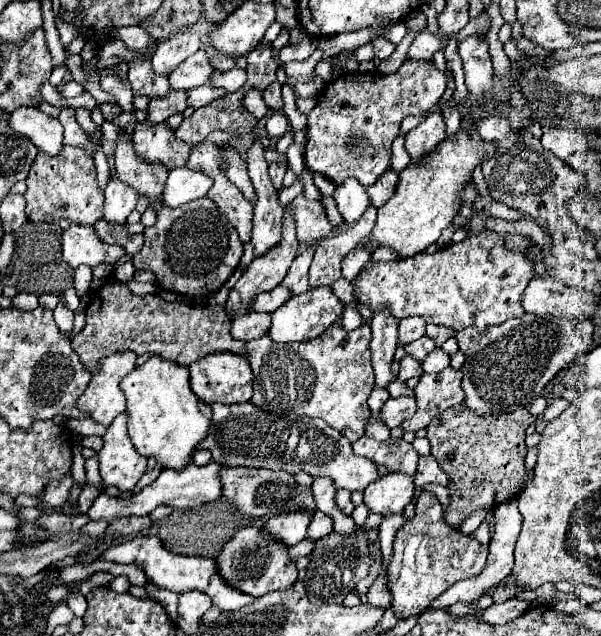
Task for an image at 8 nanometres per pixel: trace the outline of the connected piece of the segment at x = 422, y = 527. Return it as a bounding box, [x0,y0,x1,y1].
[386,493,488,619]

